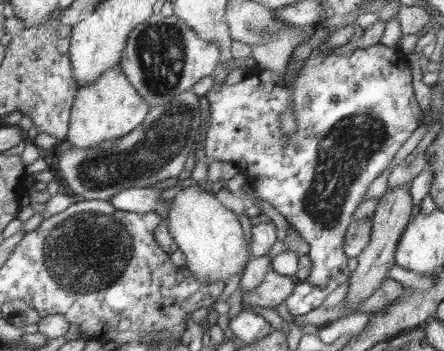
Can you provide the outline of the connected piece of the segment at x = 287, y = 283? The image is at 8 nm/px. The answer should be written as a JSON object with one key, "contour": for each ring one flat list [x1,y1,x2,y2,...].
{"contour":[[270,269,264,281,243,294,241,305,255,305,275,309,277,305,284,304,296,287,296,280,282,276]]}

